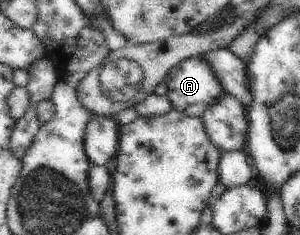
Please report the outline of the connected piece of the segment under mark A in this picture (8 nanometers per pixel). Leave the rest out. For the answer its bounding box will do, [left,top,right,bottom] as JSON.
[163,56,225,117]

